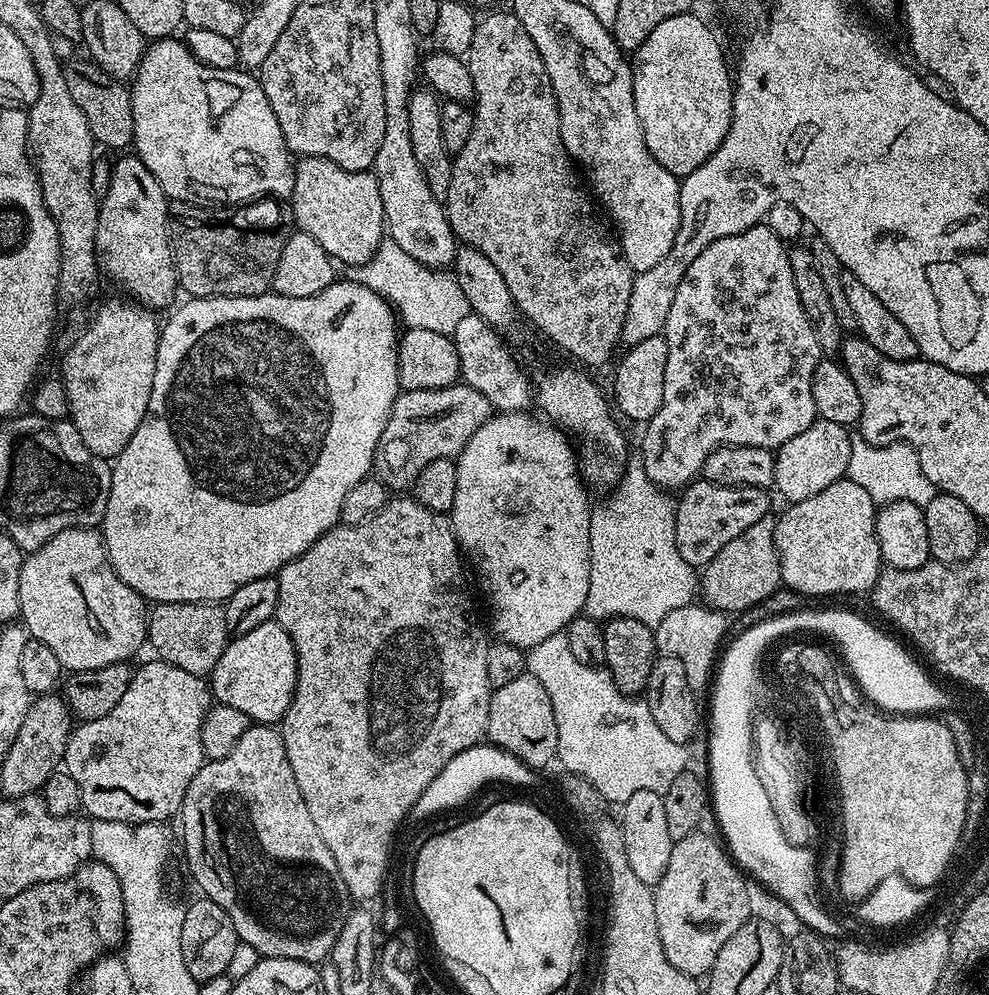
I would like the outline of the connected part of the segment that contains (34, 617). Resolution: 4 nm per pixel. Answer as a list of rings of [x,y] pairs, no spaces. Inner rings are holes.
[[[96,528],[62,530],[20,565],[19,619],[27,635],[50,646],[58,657],[61,669],[69,673],[98,670],[102,666],[131,661],[131,656],[140,647],[145,647],[149,615],[150,608],[144,597],[116,577],[108,560],[103,535]]]

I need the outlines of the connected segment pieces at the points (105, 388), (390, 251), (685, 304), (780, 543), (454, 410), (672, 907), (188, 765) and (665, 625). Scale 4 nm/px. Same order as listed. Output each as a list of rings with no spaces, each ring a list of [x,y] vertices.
[[[108,300],[96,312],[96,317],[88,324],[88,329],[73,342],[60,364],[59,375],[64,382],[68,395],[68,410],[72,424],[78,430],[82,442],[86,442],[86,450],[98,454],[109,462],[126,450],[126,442],[134,438],[134,430],[142,426],[142,418],[149,412],[152,387],[154,386],[154,370],[156,355],[160,345],[161,329],[156,328],[156,320],[151,311],[124,300]]]
[[[391,238],[382,240],[378,250],[364,264],[347,265],[344,276],[345,279],[374,290],[391,302],[401,323],[408,328],[433,330],[436,334],[452,336],[462,319],[472,312],[453,275],[423,265]]]
[[[756,222],[745,227],[738,234],[718,238],[686,270],[682,282],[678,286],[678,294],[674,294],[674,303],[670,305],[670,314],[666,317],[666,326],[663,333],[664,341],[668,347],[666,354],[666,386],[662,390],[662,406],[658,414],[654,414],[647,421],[644,432],[644,441],[640,448],[644,451],[642,463],[646,474],[662,490],[683,490],[693,483],[703,473],[704,463],[715,448],[724,444],[737,444],[738,446],[758,446],[769,450],[779,449],[781,444],[790,442],[794,434],[802,434],[812,423],[818,419],[814,406],[814,370],[819,366],[822,353],[818,346],[818,338],[814,338],[814,330],[806,318],[806,310],[802,310],[802,302],[798,302],[798,290],[794,286],[794,274],[790,274],[788,261],[788,248],[785,241],[776,237],[768,228],[767,223]]]
[[[847,478],[834,482],[830,486],[826,486],[826,490],[822,490],[818,494],[814,494],[805,500],[797,500],[787,505],[781,516],[776,520],[776,549],[780,555],[780,579],[787,587],[794,592],[803,592],[805,597],[812,596],[832,596],[835,592],[864,592],[867,593],[875,584],[876,579],[882,571],[882,561],[880,558],[880,543],[876,537],[876,514],[878,505],[875,500],[870,498],[870,494],[866,494],[866,490],[862,490],[862,486],[858,486],[858,482]]]
[[[463,382],[434,391],[403,391],[392,404],[390,418],[375,448],[375,477],[393,491],[409,487],[430,462],[459,457],[465,443],[489,419],[493,410],[480,391]]]
[[[697,830],[673,843],[670,862],[666,862],[666,874],[662,874],[660,881],[654,885],[654,914],[658,918],[658,934],[662,938],[666,958],[670,966],[693,978],[703,977],[711,969],[718,950],[722,950],[722,946],[726,946],[729,938],[750,918],[749,881],[742,875],[725,845],[704,831]]]
[[[152,658],[149,664],[142,665],[140,669],[137,667],[132,673],[132,681],[126,694],[122,694],[122,699],[118,701],[118,706],[114,706],[114,710],[110,710],[110,714],[102,714],[102,718],[86,720],[79,726],[73,727],[72,735],[68,737],[62,764],[70,774],[70,778],[74,778],[74,782],[78,782],[78,790],[82,790],[83,811],[85,813],[88,811],[87,815],[92,820],[113,820],[127,824],[155,824],[167,821],[167,816],[175,817],[179,813],[181,804],[184,803],[186,790],[190,786],[194,774],[198,774],[200,767],[206,763],[202,746],[202,726],[209,707],[210,688],[201,677],[189,674],[187,670],[178,670],[178,666],[170,666],[159,658]]]
[[[693,602],[686,606],[678,606],[678,610],[670,610],[670,614],[666,614],[666,618],[662,618],[662,622],[655,625],[654,631],[657,653],[660,656],[678,658],[678,662],[682,662],[686,669],[686,682],[690,682],[692,689],[707,689],[714,676],[718,653],[725,643],[724,635],[729,635],[730,632],[729,617],[716,608]]]

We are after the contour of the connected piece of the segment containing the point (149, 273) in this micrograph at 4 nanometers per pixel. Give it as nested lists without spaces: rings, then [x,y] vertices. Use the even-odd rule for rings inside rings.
[[[135,154],[124,156],[120,161],[111,165],[112,181],[107,194],[99,201],[98,215],[94,220],[96,236],[96,254],[99,267],[109,276],[118,280],[143,307],[148,310],[164,308],[178,293],[176,279],[176,263],[172,260],[172,246],[170,243],[170,215],[168,216],[169,197],[165,196],[162,186],[150,174],[147,166]]]

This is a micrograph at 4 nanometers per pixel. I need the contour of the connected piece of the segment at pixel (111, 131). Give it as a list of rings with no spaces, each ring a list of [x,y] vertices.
[[[91,58],[84,60],[72,60],[63,65],[64,77],[66,78],[66,87],[70,90],[70,95],[74,98],[78,110],[86,114],[86,122],[90,126],[90,134],[97,145],[105,144],[108,148],[124,148],[133,143],[134,134],[134,114],[132,113],[132,93],[126,87],[123,79],[116,79],[106,70],[100,68],[99,64]]]

